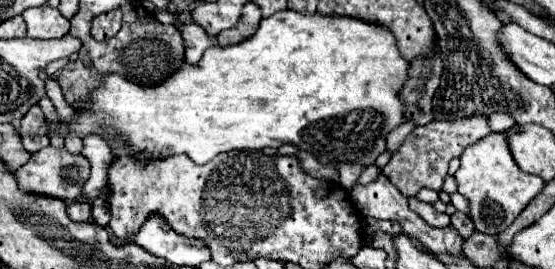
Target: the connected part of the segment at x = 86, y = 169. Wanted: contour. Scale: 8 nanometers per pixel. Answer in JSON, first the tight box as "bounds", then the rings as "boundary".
{"bounds":[16,148,90,200],"boundary":[[[42,148],[32,154],[32,158],[16,170],[16,178],[20,178],[20,188],[26,192],[56,196],[62,200],[76,200],[82,194],[82,186],[90,176],[90,162],[84,154],[70,154],[66,148]]]}

